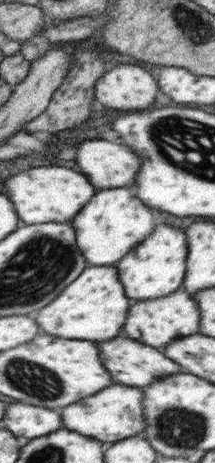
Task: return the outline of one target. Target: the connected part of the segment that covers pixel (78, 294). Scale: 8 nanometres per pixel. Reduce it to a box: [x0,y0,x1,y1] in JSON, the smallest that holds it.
[35,266,131,342]

